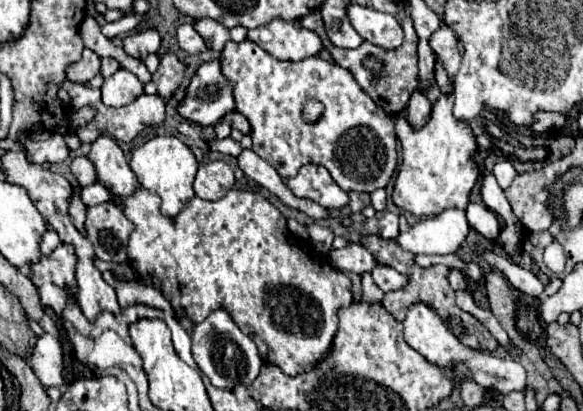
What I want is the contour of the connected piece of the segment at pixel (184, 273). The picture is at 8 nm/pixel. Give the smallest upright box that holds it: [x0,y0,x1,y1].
[113,185,351,375]

